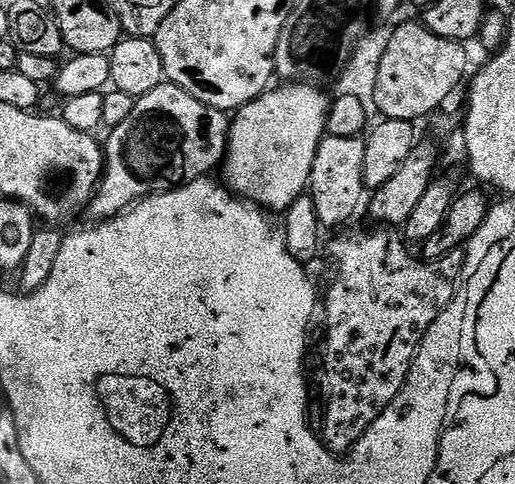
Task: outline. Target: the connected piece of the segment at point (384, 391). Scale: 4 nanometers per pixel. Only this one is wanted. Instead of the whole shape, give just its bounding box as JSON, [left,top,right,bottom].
[320,230,466,457]

